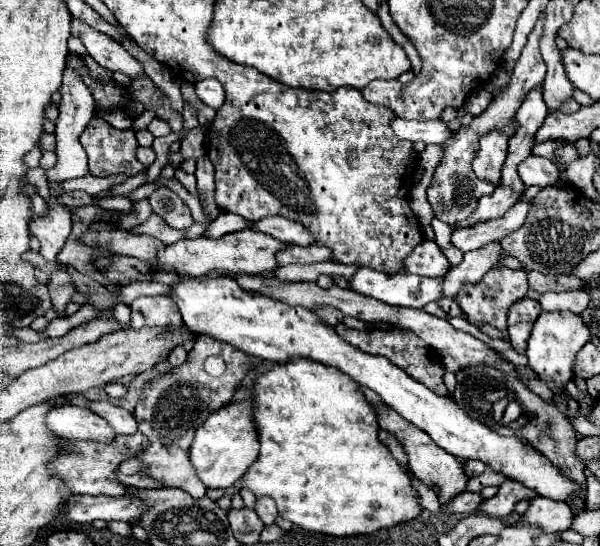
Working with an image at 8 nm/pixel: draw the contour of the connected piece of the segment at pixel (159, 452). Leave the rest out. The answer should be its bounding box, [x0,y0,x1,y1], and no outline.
[134,335,256,499]

